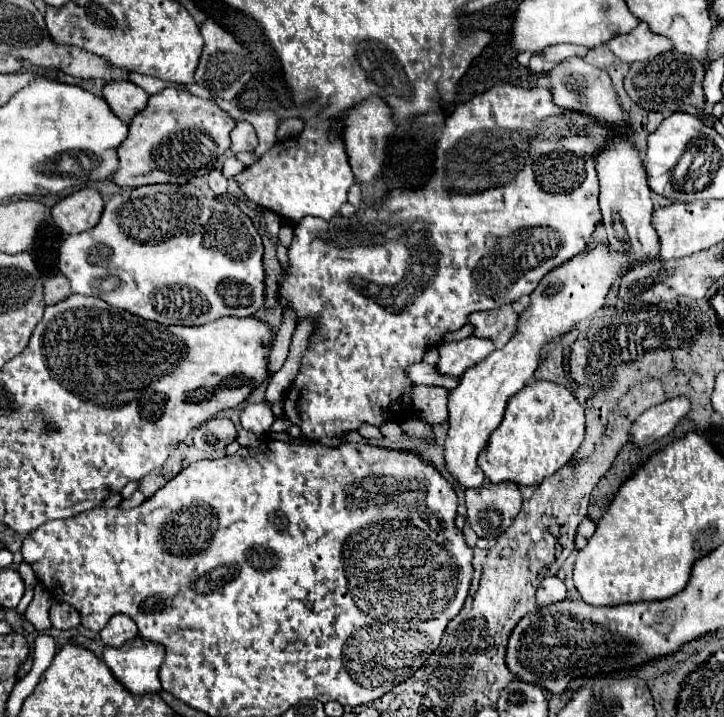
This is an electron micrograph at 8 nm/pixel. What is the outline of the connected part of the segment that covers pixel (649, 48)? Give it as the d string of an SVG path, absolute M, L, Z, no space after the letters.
M640 22L630 34L614 36L614 40L608 42L608 48L614 52L616 58L620 58L626 64L650 60L658 54L672 50L670 40L658 38L658 34L650 34L650 30L646 30L644 22Z

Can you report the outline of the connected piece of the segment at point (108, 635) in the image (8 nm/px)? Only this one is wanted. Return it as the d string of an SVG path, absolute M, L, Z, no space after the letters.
M116 614L114 618L110 618L110 622L104 626L104 630L100 632L102 636L102 642L106 646L114 646L114 648L120 648L124 642L132 640L138 636L138 628L134 624L132 618L128 618L126 614Z

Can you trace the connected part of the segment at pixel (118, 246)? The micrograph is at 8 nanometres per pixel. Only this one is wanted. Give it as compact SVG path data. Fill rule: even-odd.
M152 184L152 186L140 186L134 190L122 190L114 194L106 204L104 212L100 216L100 222L80 234L64 236L60 250L58 250L58 268L60 272L70 280L70 288L76 294L82 296L96 296L108 302L114 308L126 310L134 316L140 316L144 320L154 320L162 324L180 324L180 326L198 326L212 320L218 320L222 316L254 316L258 308L264 304L264 268L262 268L262 240L258 230L254 228L252 220L234 204L234 202L222 202L218 198L208 198L200 188L192 184Z

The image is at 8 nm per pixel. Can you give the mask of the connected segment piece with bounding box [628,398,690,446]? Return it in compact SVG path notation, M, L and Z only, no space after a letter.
M672 398L672 400L666 400L664 404L658 404L642 412L634 420L628 432L630 442L634 446L644 446L644 444L652 444L654 440L660 440L662 436L674 430L674 426L680 422L682 416L688 414L688 410L690 410L688 398Z

